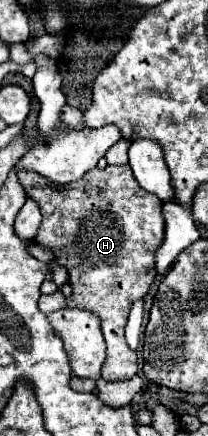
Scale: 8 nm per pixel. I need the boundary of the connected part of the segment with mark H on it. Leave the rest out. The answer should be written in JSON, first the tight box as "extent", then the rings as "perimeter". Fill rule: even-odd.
{"extent":[18,165,164,381],"perimeter":[[[128,165],[124,167],[106,167],[106,169],[92,169],[80,181],[70,185],[54,185],[36,173],[18,171],[18,179],[26,191],[26,195],[40,205],[42,222],[34,237],[34,243],[52,251],[54,263],[66,267],[68,283],[72,287],[72,297],[66,299],[68,307],[88,309],[98,313],[102,321],[102,333],[106,339],[106,361],[102,369],[102,377],[106,381],[126,381],[132,379],[138,372],[138,358],[136,351],[126,345],[124,339],[124,323],[130,313],[130,307],[136,299],[148,293],[150,283],[154,281],[154,251],[162,243],[164,237],[164,219],[162,219],[162,201],[148,193],[138,185],[134,173]]]}

